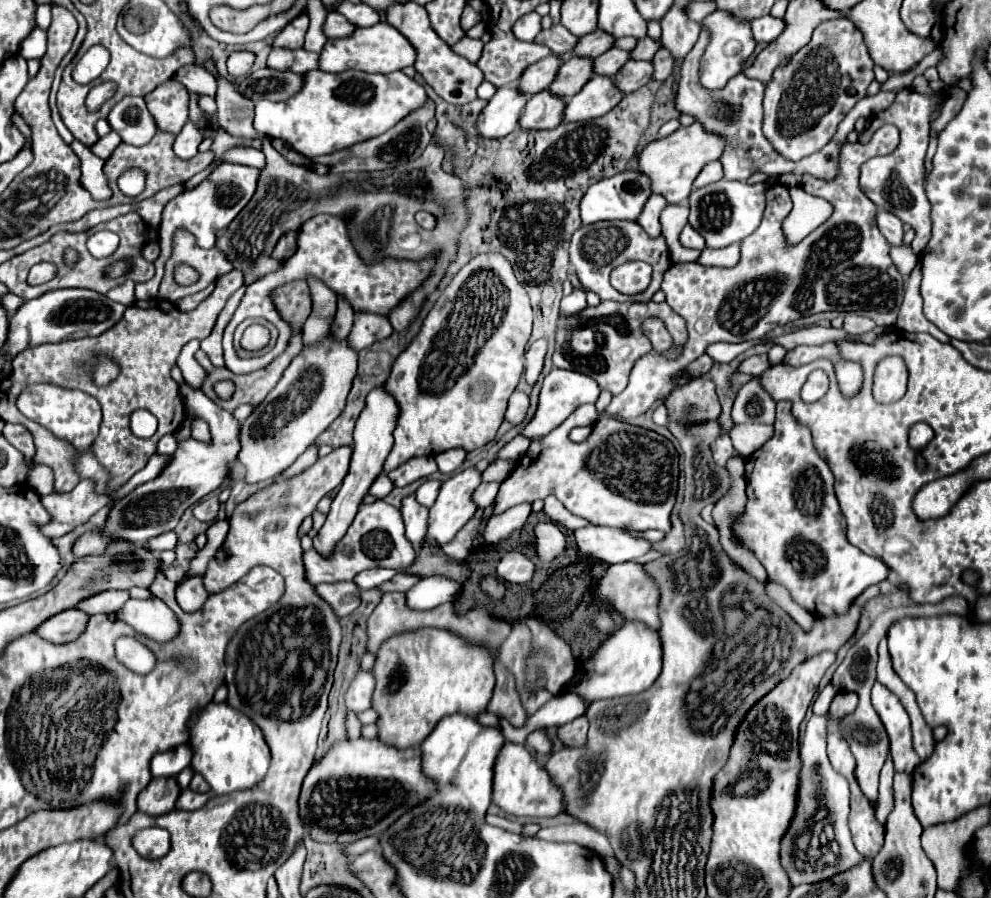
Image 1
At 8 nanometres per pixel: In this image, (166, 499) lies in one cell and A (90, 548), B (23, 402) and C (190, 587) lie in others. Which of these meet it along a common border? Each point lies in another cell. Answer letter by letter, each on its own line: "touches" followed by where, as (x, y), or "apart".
A: touches (101, 537)
B: touches (145, 481)
C: apart

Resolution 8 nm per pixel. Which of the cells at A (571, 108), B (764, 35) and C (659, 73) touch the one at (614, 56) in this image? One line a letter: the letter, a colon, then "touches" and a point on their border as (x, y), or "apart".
A: touches (602, 76)
B: apart
C: apart

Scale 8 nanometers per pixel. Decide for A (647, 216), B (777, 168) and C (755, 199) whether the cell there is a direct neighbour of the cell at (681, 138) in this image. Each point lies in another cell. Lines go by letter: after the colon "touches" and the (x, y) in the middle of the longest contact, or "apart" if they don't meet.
A: touches (662, 195)
B: touches (715, 136)
C: touches (688, 195)

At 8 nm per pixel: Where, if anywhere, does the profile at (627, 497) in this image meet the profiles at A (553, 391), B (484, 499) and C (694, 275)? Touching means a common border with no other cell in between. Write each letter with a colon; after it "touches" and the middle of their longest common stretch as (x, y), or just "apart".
A: touches (549, 433)
B: touches (496, 493)
C: touches (617, 418)

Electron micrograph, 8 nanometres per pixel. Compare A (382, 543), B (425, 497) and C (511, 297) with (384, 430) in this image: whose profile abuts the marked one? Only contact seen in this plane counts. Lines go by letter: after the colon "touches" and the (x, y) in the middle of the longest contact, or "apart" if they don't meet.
A: touches (340, 538)
B: apart
C: touches (396, 423)

